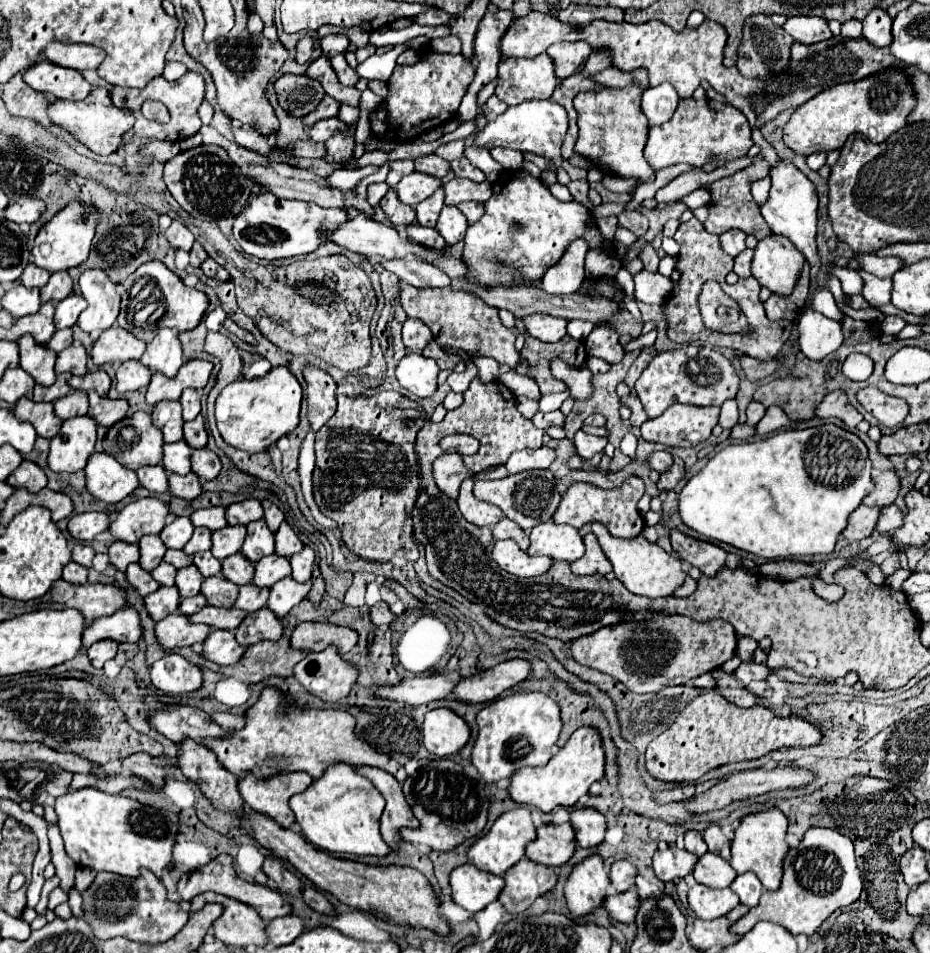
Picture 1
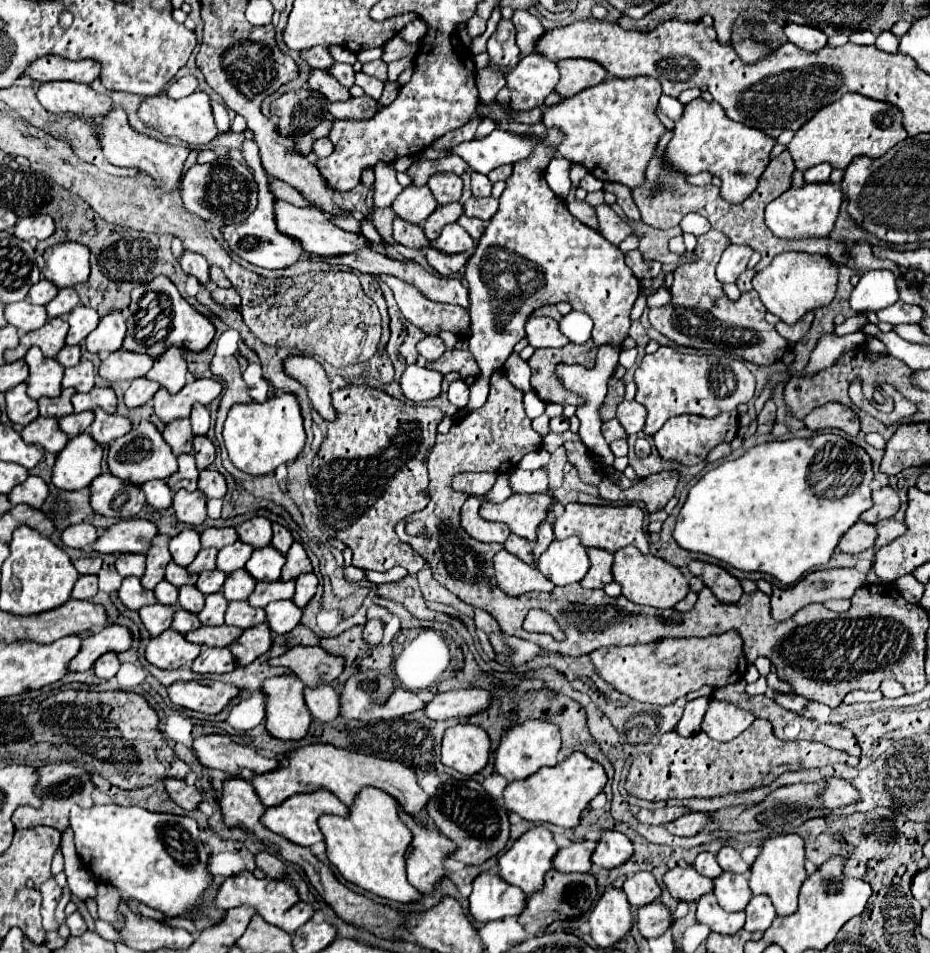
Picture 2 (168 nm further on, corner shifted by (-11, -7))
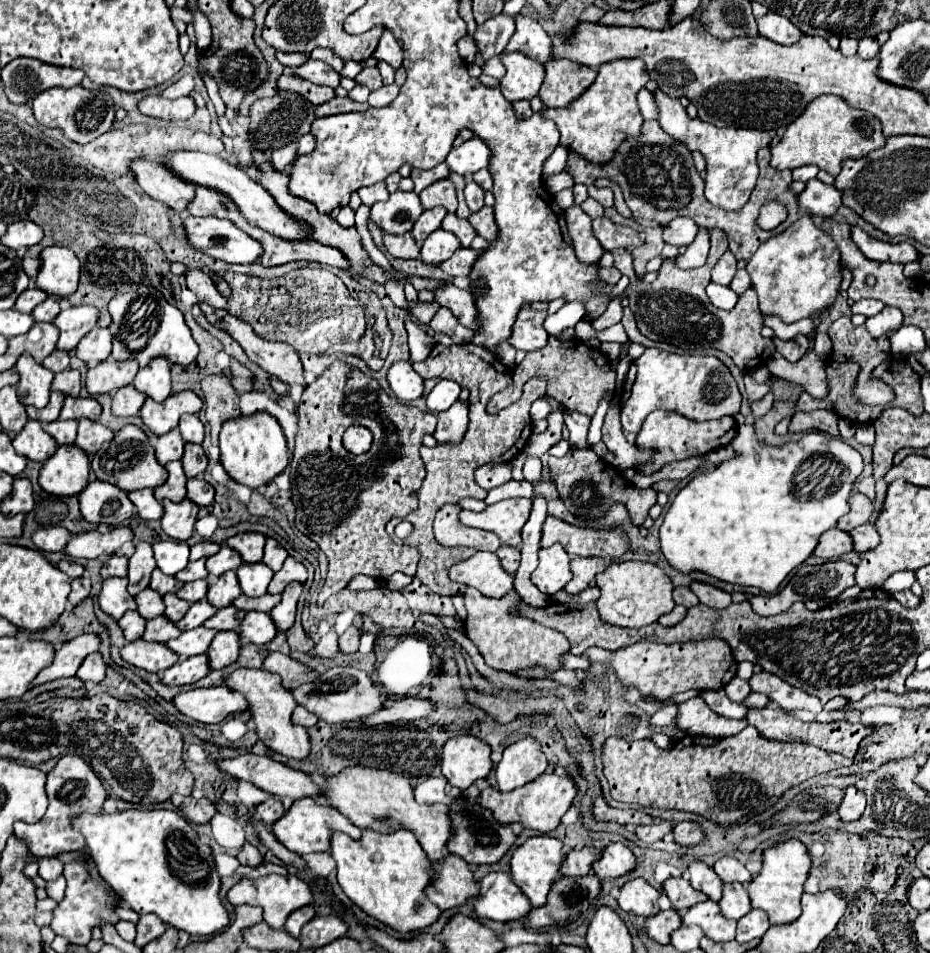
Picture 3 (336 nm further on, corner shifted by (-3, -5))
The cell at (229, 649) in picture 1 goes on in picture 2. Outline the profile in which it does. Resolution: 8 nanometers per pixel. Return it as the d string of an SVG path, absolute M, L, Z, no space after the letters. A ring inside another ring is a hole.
M203 648L191 664L191 670L197 674L225 674L235 668L237 662L227 648Z

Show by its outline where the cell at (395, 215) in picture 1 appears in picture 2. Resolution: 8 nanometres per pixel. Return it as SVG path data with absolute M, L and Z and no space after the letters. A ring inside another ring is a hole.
M395 218L393 222L393 238L397 244L403 244L407 248L425 248L431 242L423 236L423 228L419 228L417 224L407 224L405 220Z

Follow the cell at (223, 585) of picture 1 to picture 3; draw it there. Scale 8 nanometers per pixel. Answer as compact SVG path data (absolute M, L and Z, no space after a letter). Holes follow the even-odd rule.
M207 600L195 602L195 604L191 604L189 612L177 622L177 626L179 626L181 630L191 630L191 628L197 628L197 626L203 626L203 622L205 622L207 618L211 618L215 612L217 612L217 608L211 606Z

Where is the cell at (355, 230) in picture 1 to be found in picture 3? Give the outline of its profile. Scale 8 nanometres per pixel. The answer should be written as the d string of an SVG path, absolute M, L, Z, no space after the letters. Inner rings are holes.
M175 152L175 154L169 154L165 158L165 164L187 182L201 184L201 186L207 186L207 188L215 188L215 190L231 196L231 200L239 206L243 216L251 224L263 228L265 232L275 234L279 238L287 238L291 242L311 238L311 226L307 226L307 222L303 222L299 218L291 218L291 214L287 214L285 210L279 210L279 204L275 202L275 198L271 198L271 194L259 182L255 182L245 170L231 166L223 158L211 156L211 154L201 154L201 152Z

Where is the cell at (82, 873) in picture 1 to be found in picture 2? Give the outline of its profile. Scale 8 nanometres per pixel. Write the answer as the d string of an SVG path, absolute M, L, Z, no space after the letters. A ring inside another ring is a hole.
M99 882L97 884L97 906L99 906L99 918L109 922L113 928L121 930L125 926L125 916L119 914L119 902L121 902L121 896L119 896L119 890L111 888L111 884L103 884Z

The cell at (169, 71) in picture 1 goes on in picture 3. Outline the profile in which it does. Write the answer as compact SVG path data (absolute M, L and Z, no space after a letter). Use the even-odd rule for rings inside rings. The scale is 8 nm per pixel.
M183 76L183 78L179 78L177 82L169 84L169 86L161 92L161 96L163 96L163 98L171 98L171 100L173 100L173 98L179 98L179 96L187 96L187 94L191 94L193 86L195 86L193 76Z

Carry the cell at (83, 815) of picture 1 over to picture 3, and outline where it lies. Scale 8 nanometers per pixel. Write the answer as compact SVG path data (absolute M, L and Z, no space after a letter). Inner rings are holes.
M123 810L115 814L77 814L71 818L75 830L85 836L91 858L103 880L129 904L137 914L157 914L165 924L185 930L191 936L209 936L229 924L229 916L219 898L221 878L215 870L211 848L201 844L191 824L173 810Z

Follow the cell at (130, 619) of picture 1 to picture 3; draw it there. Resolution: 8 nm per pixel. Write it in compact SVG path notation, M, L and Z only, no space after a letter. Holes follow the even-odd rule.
M81 634L75 636L73 640L65 642L63 648L59 648L55 652L55 660L51 666L43 668L39 672L39 676L35 678L33 686L57 680L57 678L67 678L67 676L75 676L83 658L89 656L91 652L99 650L99 636L97 634Z

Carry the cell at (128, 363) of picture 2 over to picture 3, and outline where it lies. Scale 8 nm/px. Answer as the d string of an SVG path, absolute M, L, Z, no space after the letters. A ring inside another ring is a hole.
M107 358L107 360L99 362L95 368L89 368L85 386L87 386L89 394L113 392L113 390L119 390L121 386L131 384L137 370L139 370L139 364L135 358L121 360L121 362L115 358Z

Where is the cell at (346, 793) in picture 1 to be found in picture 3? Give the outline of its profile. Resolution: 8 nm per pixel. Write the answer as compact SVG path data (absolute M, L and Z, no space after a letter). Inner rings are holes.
M363 830L359 840L353 840L347 834L331 834L331 856L337 862L339 886L369 916L399 932L427 928L439 918L441 910L423 894L433 876L429 858L409 830L393 830L391 834Z

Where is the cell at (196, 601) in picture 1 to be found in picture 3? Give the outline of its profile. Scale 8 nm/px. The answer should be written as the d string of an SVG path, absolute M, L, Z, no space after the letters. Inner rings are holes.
M163 614L159 618L151 618L147 620L147 628L143 634L143 640L153 640L153 642L167 642L171 638L177 638L183 630L177 628L175 622L171 622L169 618L163 618Z

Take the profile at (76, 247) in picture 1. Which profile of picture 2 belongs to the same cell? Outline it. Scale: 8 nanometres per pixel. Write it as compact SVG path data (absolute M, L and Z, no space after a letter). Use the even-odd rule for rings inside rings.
M61 242L45 250L43 278L57 288L75 286L89 278L89 248L77 242Z

